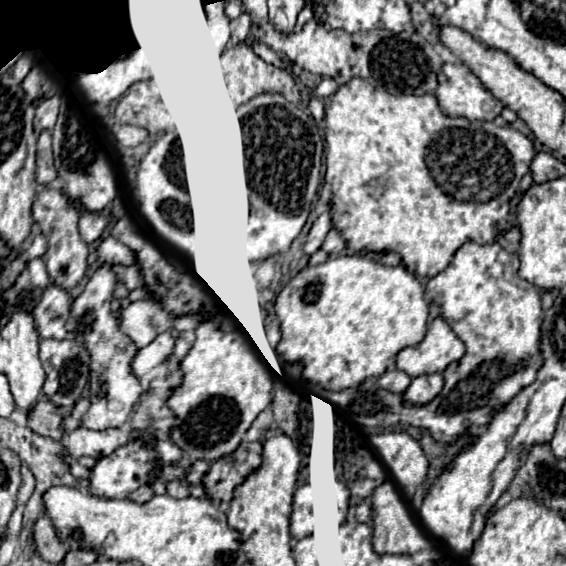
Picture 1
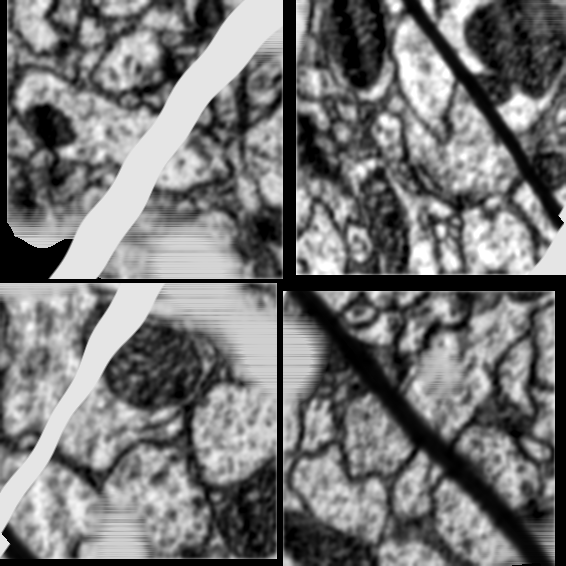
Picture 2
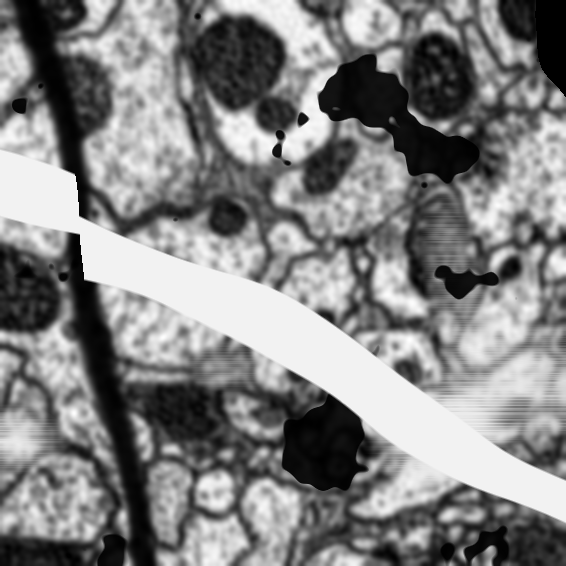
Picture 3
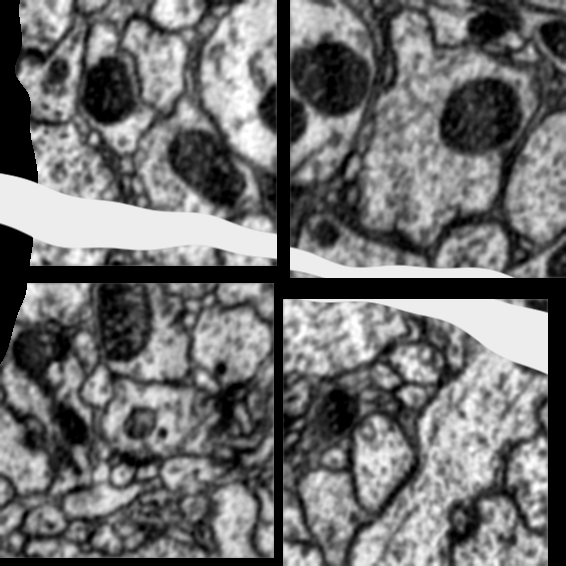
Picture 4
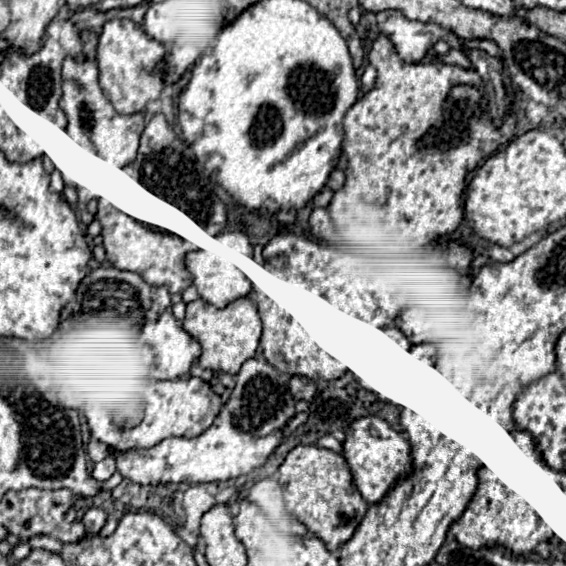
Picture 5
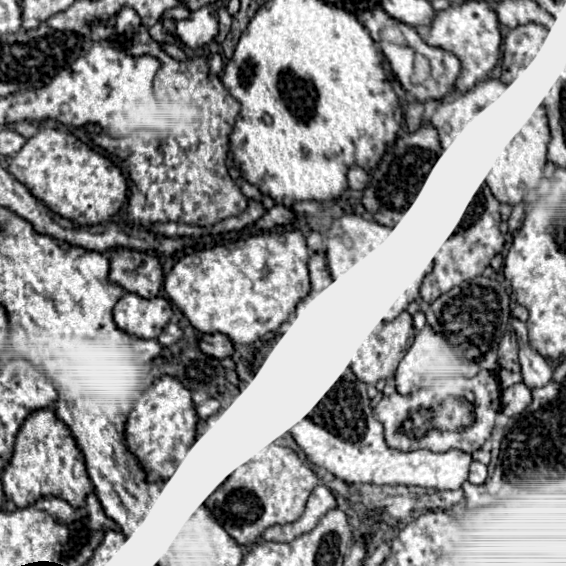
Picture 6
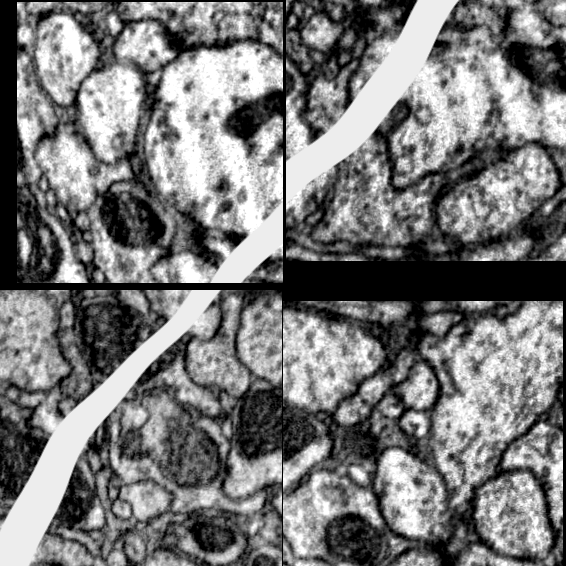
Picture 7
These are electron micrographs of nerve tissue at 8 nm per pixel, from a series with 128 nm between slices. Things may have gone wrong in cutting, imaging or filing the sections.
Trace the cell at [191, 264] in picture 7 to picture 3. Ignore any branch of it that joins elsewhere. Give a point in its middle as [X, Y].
[287, 239]

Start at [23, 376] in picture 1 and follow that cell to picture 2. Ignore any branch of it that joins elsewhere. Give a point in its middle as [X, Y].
[320, 248]

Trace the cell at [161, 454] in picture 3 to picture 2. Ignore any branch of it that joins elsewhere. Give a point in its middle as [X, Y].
[317, 426]

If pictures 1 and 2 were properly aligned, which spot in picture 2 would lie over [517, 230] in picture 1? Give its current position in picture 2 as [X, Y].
[198, 433]

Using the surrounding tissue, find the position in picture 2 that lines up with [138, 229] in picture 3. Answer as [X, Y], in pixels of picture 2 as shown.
[77, 493]

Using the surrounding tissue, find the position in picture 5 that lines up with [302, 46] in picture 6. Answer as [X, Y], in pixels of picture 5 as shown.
[275, 57]

